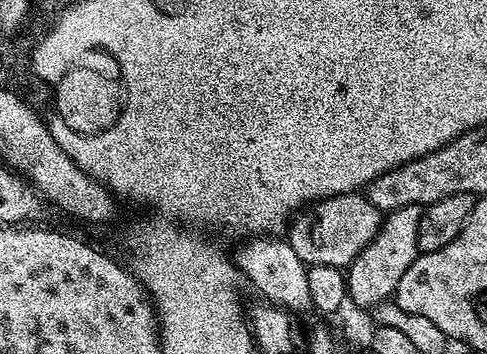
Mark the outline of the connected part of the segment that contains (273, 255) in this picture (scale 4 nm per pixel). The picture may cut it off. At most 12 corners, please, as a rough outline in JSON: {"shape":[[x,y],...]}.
{"shape":[[250,237],[236,264],[279,309],[312,306],[308,266],[289,240]]}

